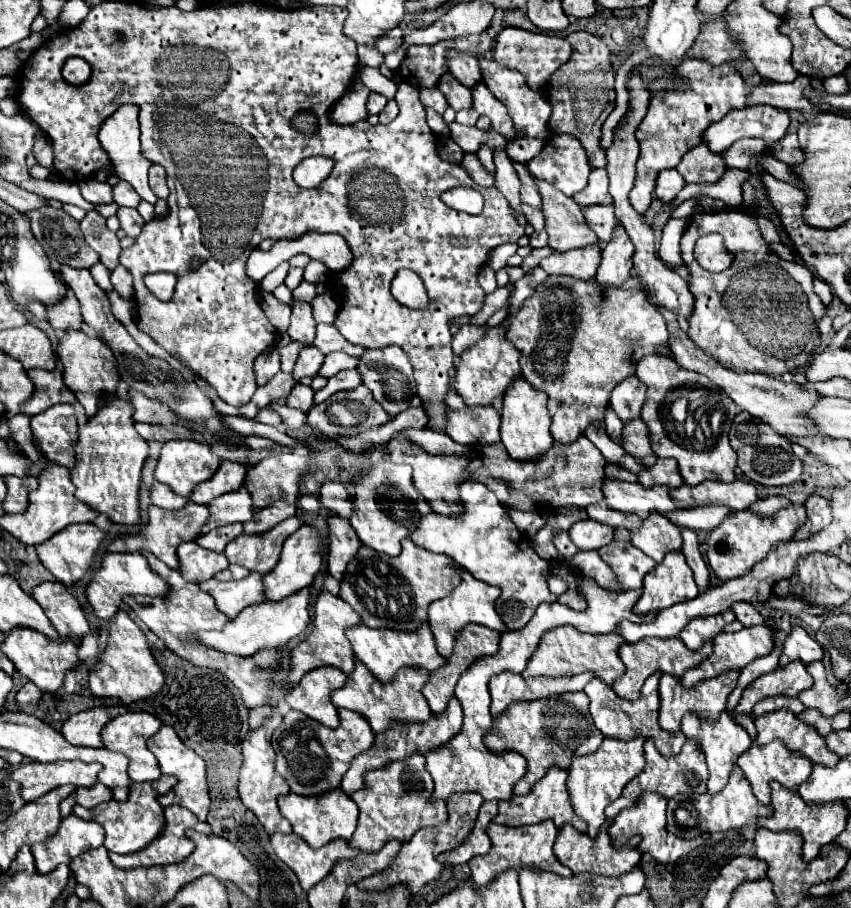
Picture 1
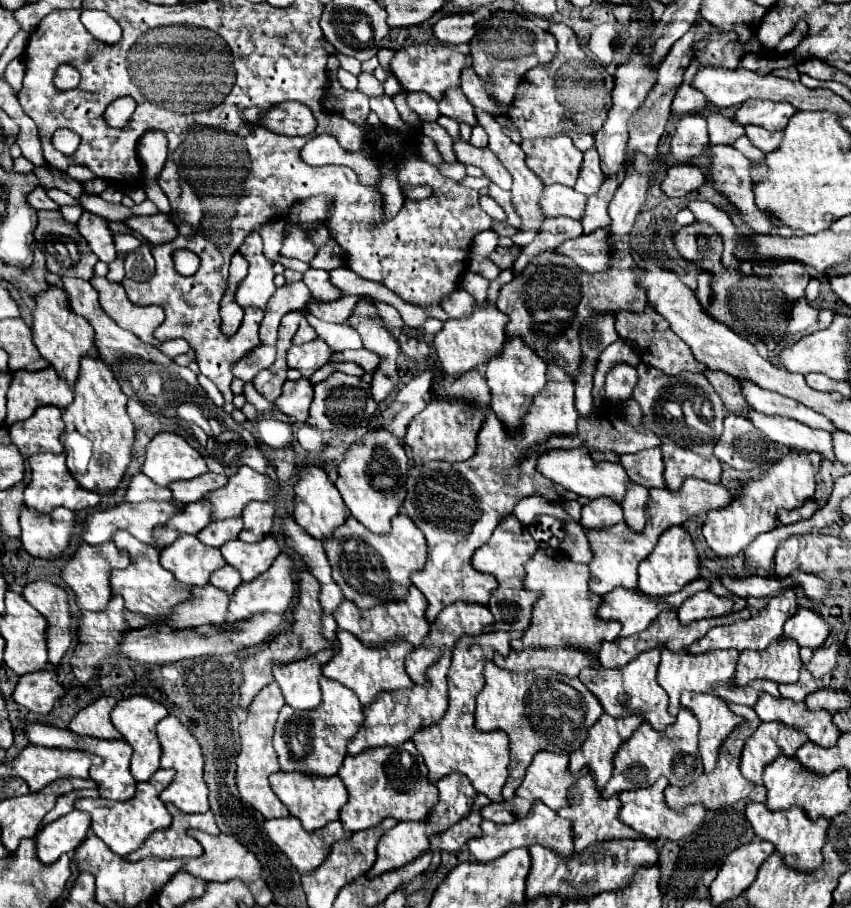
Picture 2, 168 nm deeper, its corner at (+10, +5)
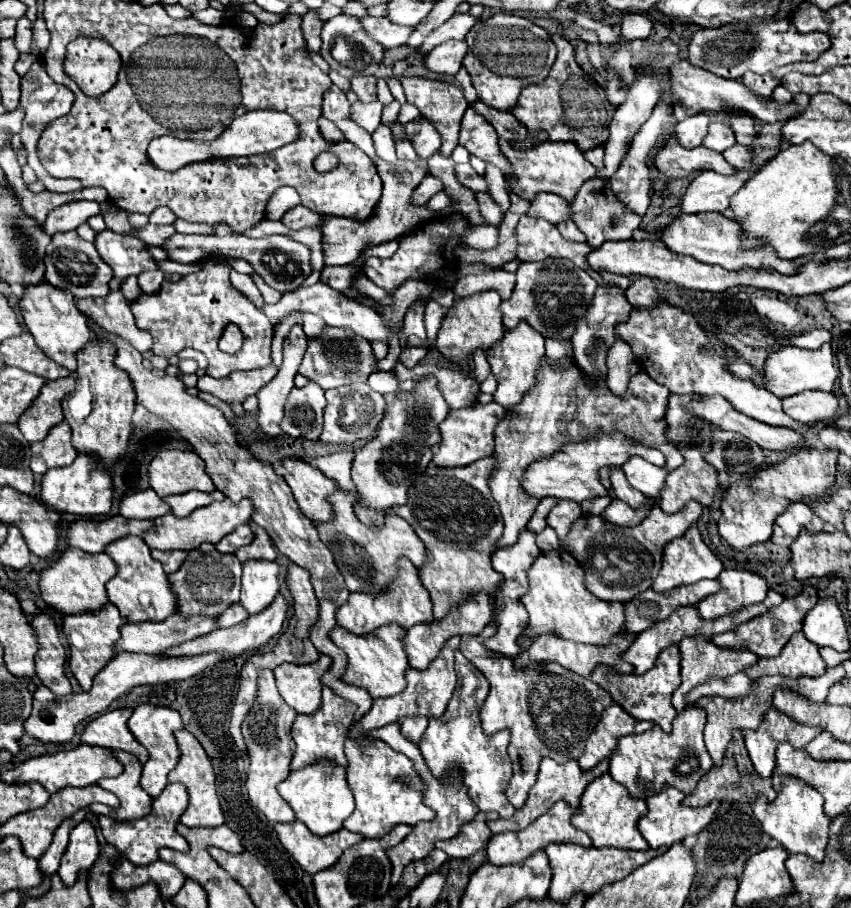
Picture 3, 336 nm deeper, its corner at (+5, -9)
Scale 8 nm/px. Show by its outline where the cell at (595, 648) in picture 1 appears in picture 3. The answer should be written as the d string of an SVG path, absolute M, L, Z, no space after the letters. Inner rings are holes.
M566 550L540 554L528 570L530 590L520 598L530 614L530 624L524 634L532 640L540 634L556 634L564 640L582 644L610 644L614 634L622 630L624 608L622 604L602 602L584 584L584 572L576 558Z

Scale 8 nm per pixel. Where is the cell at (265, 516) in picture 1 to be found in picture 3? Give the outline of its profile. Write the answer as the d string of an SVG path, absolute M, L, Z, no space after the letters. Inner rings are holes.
M250 522L250 528L254 532L254 540L252 544L236 550L238 560L276 560L276 548L272 544L272 538L268 536L268 532L264 532L264 528L260 528L258 524Z

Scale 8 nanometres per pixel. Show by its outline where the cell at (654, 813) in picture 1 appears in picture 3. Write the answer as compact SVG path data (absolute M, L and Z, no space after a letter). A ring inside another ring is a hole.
M672 786L664 788L662 792L658 792L658 794L654 794L646 800L648 812L638 820L638 830L640 830L640 834L644 836L644 840L648 842L650 848L672 846L676 842L682 842L688 836L700 834L710 824L714 812L718 808L716 800L712 804L704 806L704 808L686 808L686 806L682 806L682 800L684 800L684 794L676 788L672 788Z

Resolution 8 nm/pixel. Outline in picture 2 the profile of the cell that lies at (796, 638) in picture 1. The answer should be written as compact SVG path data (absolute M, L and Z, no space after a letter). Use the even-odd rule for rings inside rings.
M799 606L797 614L791 616L783 628L783 636L795 638L799 646L811 646L813 650L823 646L829 632L831 632L831 626L819 612L803 606Z

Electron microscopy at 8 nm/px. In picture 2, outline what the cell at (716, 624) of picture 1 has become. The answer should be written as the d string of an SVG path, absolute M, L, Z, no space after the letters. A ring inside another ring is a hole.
M699 592L693 594L691 598L687 598L681 606L679 606L679 620L683 624L691 622L691 620L701 620L701 618L711 618L711 616L725 616L731 612L737 612L741 608L747 606L745 598L739 596L717 596L713 592Z

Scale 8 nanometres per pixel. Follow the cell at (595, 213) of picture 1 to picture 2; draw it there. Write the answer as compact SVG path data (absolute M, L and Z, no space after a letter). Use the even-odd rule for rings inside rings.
M551 184L543 188L543 194L539 196L539 206L543 210L543 216L569 216L575 220L581 220L585 212L587 196L579 194L573 188L567 188L563 184Z

